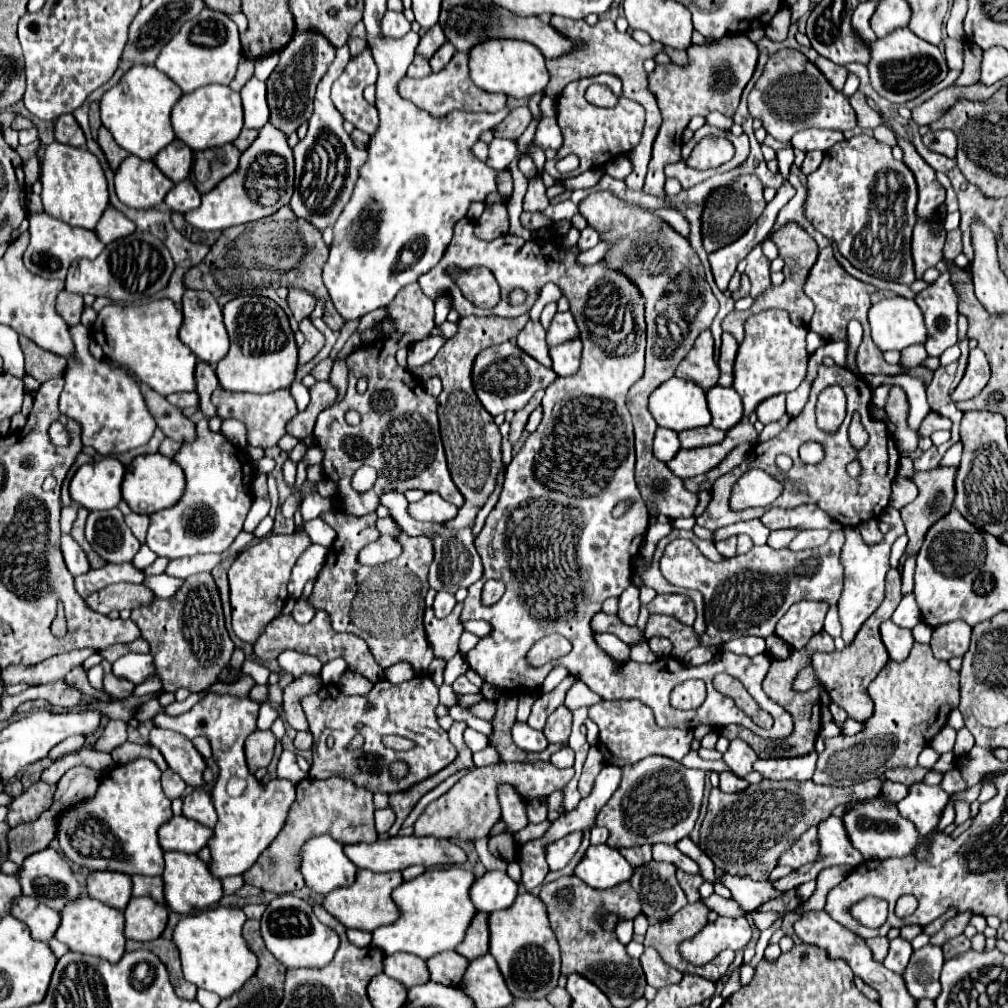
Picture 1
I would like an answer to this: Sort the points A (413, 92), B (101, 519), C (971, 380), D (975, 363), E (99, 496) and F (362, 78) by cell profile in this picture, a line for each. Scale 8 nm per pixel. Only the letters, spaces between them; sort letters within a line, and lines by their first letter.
A
B
C D
E
F

